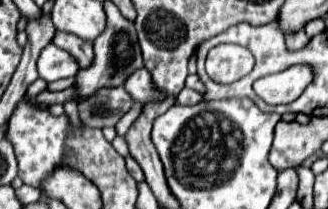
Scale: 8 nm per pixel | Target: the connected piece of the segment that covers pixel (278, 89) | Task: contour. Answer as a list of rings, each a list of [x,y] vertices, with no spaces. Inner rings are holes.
[[[298,64],[298,66],[290,66],[284,72],[256,80],[254,92],[266,104],[272,104],[272,106],[288,104],[288,102],[294,102],[310,82],[312,82],[312,66]]]

